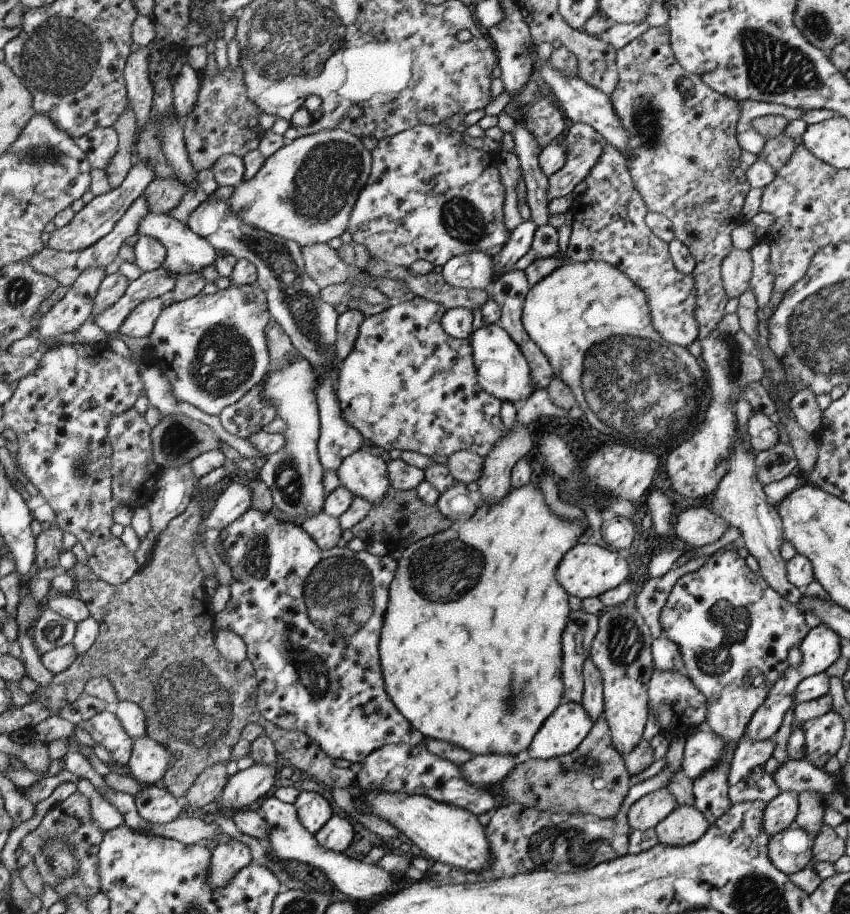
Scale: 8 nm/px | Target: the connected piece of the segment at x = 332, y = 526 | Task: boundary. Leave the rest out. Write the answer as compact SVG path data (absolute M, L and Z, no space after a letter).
M320 512L313 517L308 517L301 527L311 536L322 549L336 547L342 535L340 518Z

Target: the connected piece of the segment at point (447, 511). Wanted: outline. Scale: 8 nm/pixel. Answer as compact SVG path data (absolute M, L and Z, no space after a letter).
M454 484L452 488L442 493L437 500L436 506L442 516L452 522L466 522L477 511L478 505L470 497L465 484Z

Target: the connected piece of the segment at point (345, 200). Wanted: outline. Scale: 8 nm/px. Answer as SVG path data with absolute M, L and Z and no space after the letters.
M341 128L318 134L294 138L292 144L283 145L265 160L264 166L252 179L243 180L225 200L230 211L241 217L247 225L294 241L301 248L313 244L326 244L349 228L351 213L365 184L372 176L373 155L364 147L361 137Z

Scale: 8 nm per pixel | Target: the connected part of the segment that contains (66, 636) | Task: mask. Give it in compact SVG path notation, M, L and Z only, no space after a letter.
M47 608L41 611L37 621L32 639L41 655L72 642L77 627L73 620L68 620L55 610Z

